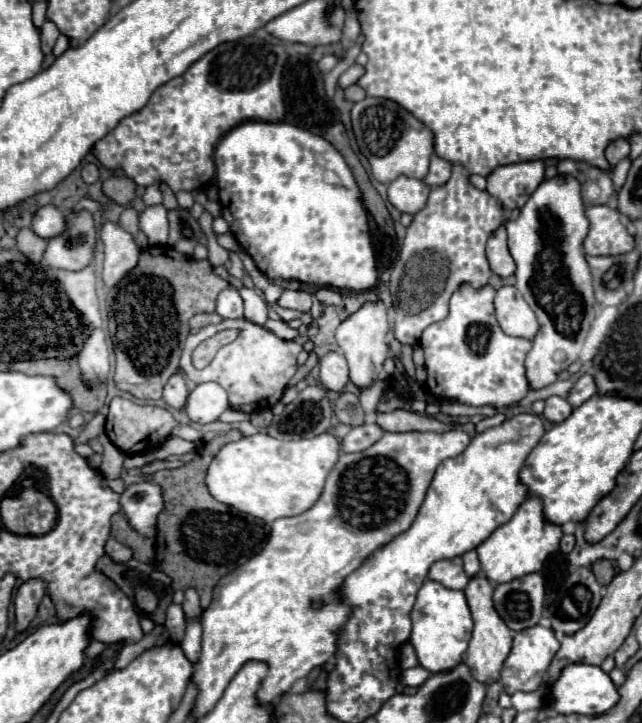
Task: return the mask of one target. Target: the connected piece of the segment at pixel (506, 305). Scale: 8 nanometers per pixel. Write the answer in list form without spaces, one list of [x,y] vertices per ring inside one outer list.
[[[504,285],[496,291],[494,297],[496,319],[506,335],[532,339],[538,331],[538,321],[530,305],[512,285]]]

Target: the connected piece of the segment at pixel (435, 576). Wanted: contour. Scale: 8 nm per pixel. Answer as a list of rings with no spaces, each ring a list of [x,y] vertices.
[[[460,557],[434,563],[428,577],[432,581],[448,587],[448,589],[464,589],[466,583],[468,583],[468,575],[462,569],[462,559]]]

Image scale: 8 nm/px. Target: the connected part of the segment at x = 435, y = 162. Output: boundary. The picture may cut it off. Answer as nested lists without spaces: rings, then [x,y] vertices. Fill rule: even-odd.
[[[432,155],[430,171],[428,171],[424,183],[428,183],[430,187],[440,187],[450,179],[450,175],[452,175],[452,163],[438,157],[438,155]]]

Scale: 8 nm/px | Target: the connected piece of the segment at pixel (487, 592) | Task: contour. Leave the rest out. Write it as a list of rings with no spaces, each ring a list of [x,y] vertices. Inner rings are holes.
[[[478,575],[478,577],[470,579],[468,587],[464,589],[468,607],[472,611],[472,621],[474,621],[474,631],[472,631],[472,639],[470,639],[470,645],[468,645],[466,665],[472,671],[472,677],[476,681],[484,683],[484,685],[496,683],[500,679],[502,663],[504,663],[504,659],[508,657],[508,653],[512,649],[512,631],[498,617],[498,613],[492,605],[492,591],[494,591],[494,585],[484,575]]]

